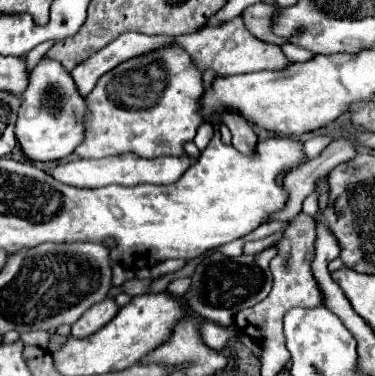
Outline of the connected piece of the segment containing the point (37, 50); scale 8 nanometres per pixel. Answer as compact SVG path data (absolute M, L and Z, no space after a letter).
M50 40L43 42L33 48L26 56L27 68L28 72L31 72L34 67L41 60L42 56L46 54L46 52L54 45L55 41Z

